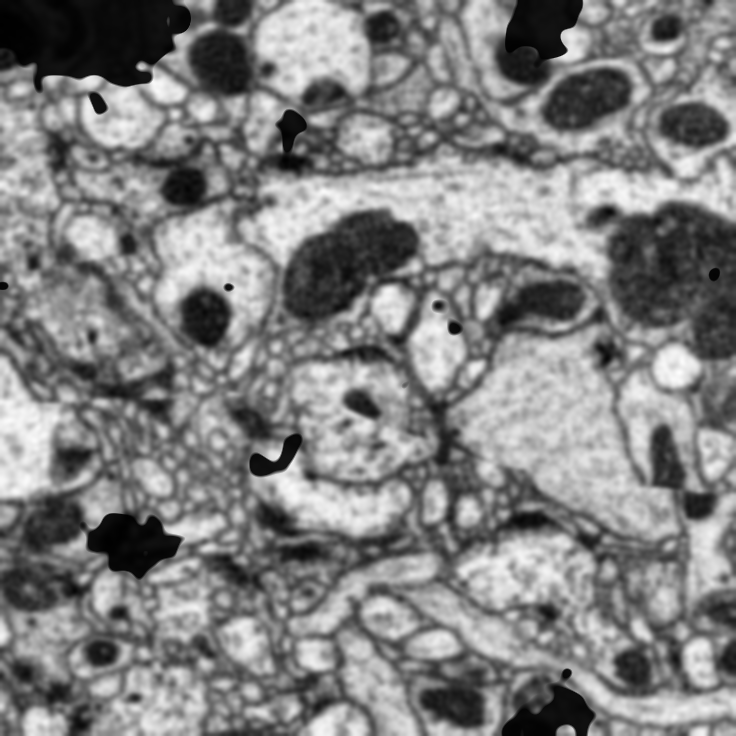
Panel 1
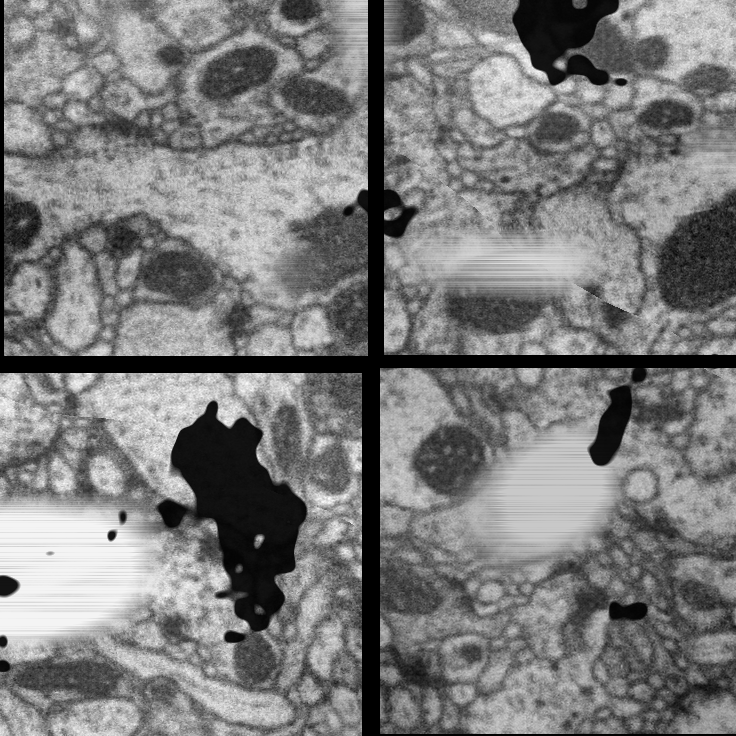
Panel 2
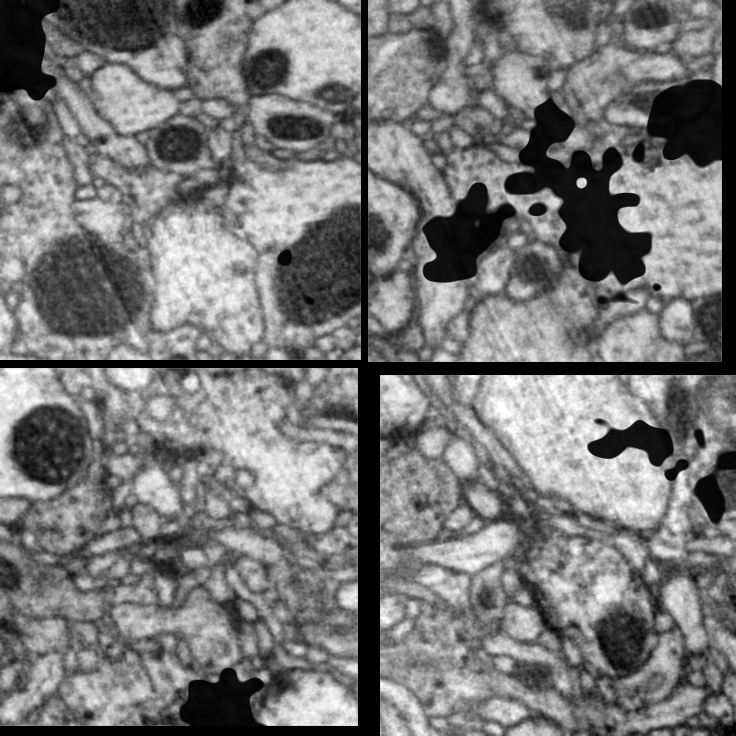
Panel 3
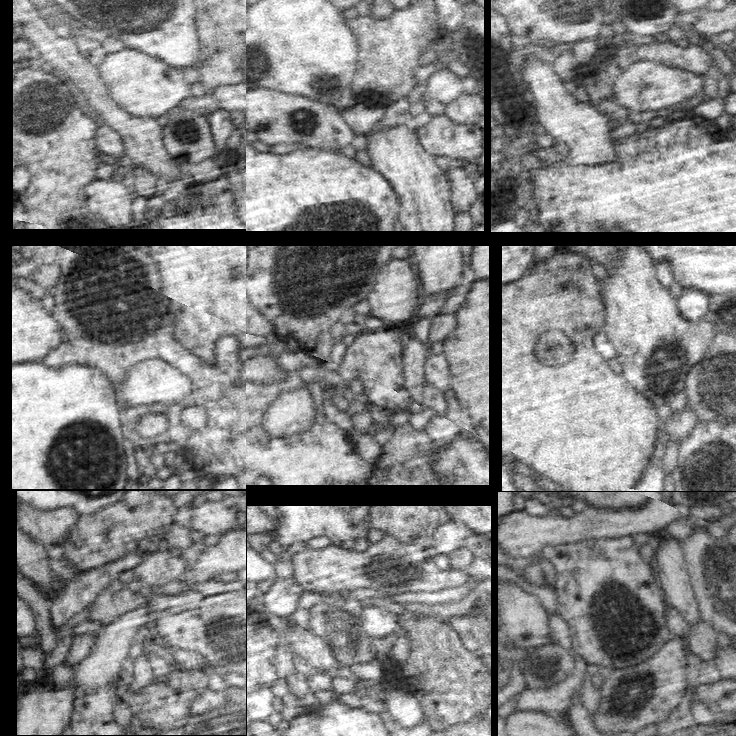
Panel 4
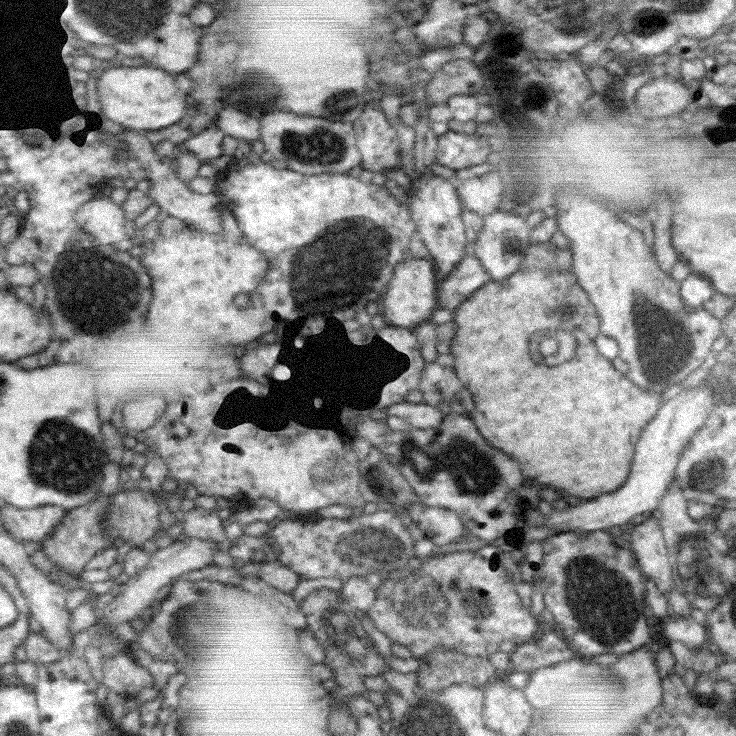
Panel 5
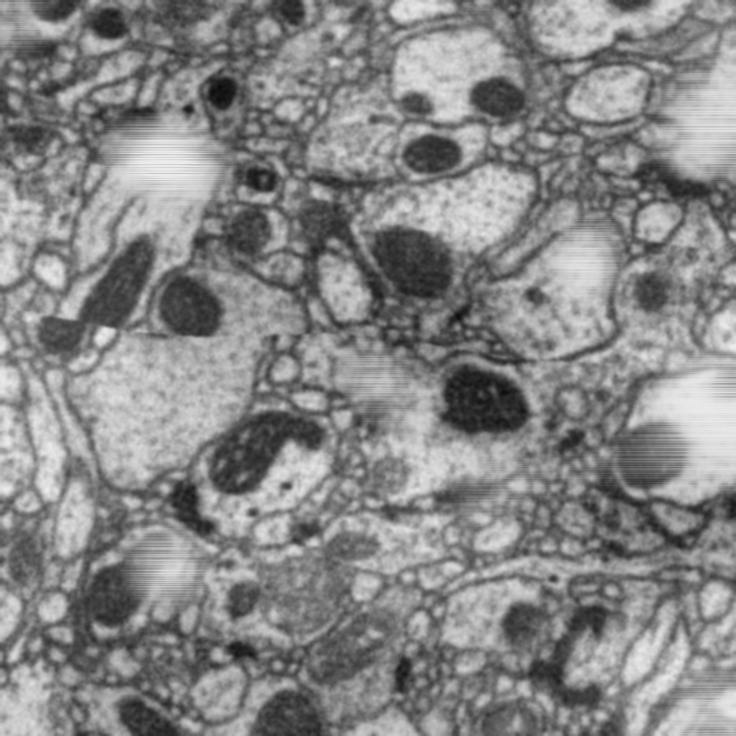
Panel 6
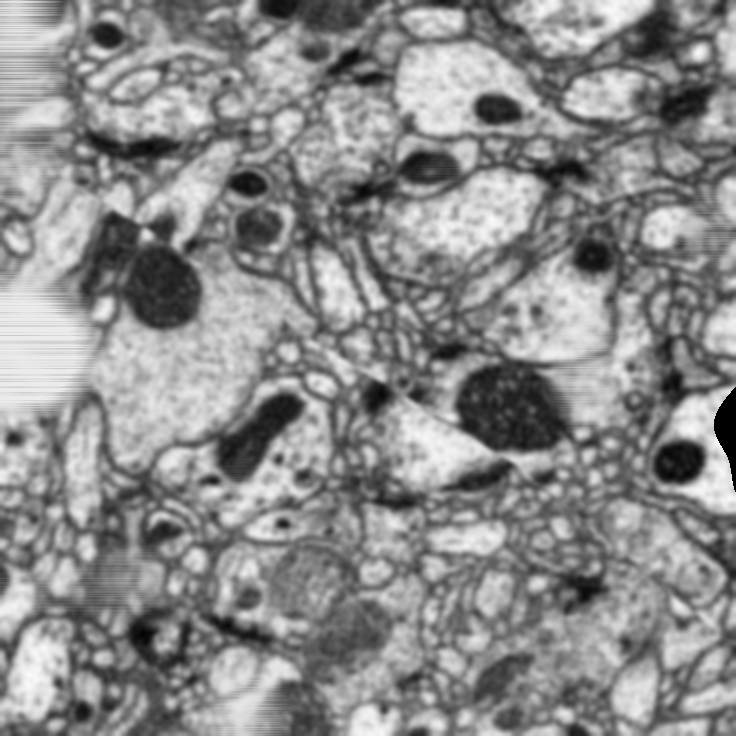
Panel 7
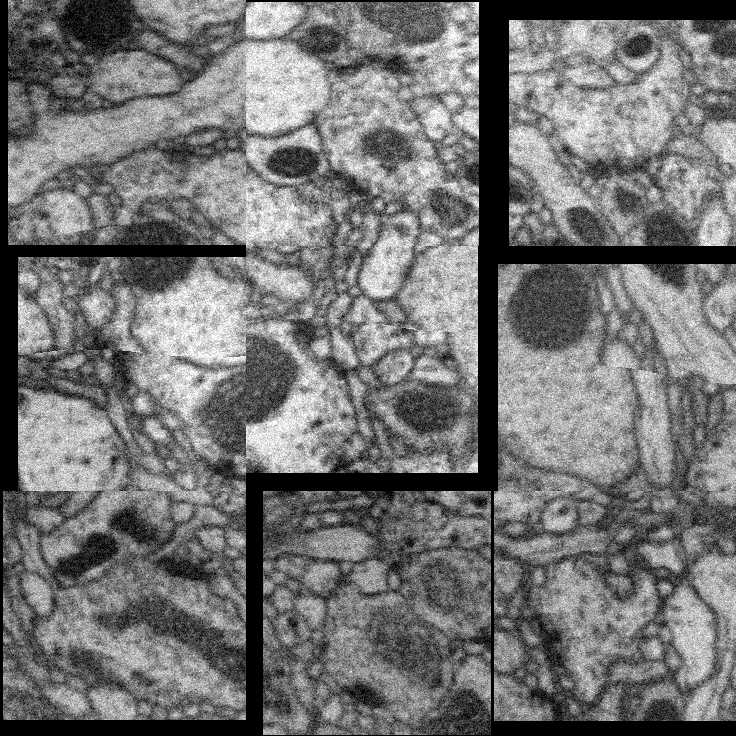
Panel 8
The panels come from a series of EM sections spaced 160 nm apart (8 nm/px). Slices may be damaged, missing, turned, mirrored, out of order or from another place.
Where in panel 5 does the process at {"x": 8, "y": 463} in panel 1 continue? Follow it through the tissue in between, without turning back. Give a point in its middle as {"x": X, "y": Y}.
{"x": 11, "y": 420}

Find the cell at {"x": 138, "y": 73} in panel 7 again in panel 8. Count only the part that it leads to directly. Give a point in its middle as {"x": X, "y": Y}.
{"x": 590, "y": 76}

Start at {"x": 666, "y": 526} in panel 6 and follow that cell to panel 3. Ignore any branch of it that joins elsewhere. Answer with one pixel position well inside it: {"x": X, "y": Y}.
{"x": 9, "y": 511}

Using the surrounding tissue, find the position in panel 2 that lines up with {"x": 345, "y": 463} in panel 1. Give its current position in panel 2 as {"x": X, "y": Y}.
{"x": 723, "y": 465}

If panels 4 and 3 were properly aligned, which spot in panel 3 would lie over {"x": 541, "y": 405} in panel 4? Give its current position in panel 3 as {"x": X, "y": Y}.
{"x": 552, "y": 415}

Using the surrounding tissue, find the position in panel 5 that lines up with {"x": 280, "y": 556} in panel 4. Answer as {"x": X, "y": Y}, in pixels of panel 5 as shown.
{"x": 268, "y": 537}

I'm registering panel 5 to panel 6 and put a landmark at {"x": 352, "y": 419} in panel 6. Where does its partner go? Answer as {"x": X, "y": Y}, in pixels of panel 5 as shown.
{"x": 366, "y": 421}

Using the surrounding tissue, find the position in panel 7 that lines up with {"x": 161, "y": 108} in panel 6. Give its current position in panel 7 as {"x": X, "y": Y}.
{"x": 157, "y": 115}

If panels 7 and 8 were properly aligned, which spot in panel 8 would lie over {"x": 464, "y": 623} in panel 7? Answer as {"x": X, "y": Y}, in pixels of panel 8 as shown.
{"x": 289, "y": 631}

